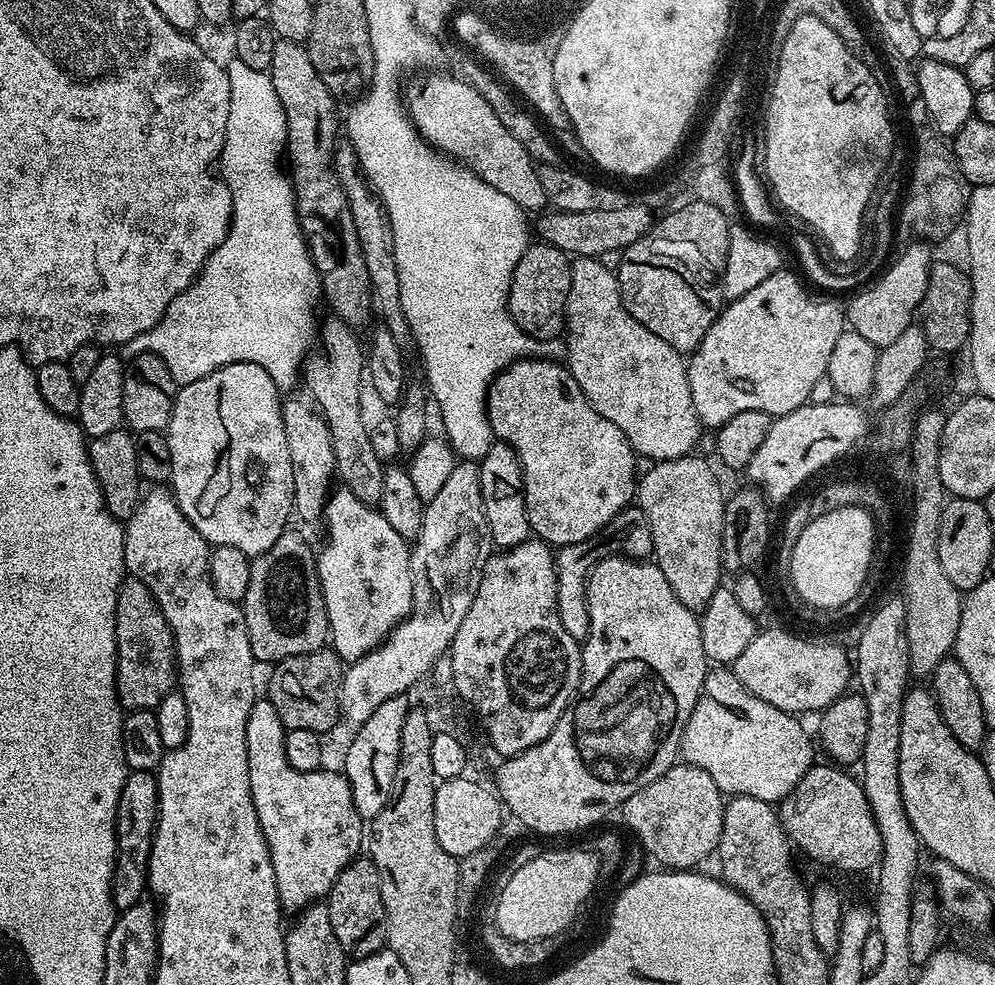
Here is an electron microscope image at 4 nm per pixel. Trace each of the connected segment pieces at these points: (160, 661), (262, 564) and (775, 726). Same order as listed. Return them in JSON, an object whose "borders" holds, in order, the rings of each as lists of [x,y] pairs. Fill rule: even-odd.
{"borders":[[[[125,575],[116,603],[116,699],[121,709],[154,710],[178,684],[176,643],[170,626],[150,590],[138,578]]],[[[285,530],[270,550],[252,560],[250,587],[242,602],[252,659],[267,666],[298,654],[317,652],[330,640],[324,592],[316,569],[317,553],[292,531]]],[[[716,666],[709,671],[708,676],[704,680],[704,685],[700,691],[698,702],[694,706],[694,710],[690,714],[690,718],[684,727],[684,733],[680,739],[680,756],[683,763],[693,764],[694,766],[706,770],[706,774],[710,774],[710,778],[714,778],[714,782],[720,787],[720,791],[729,797],[734,796],[753,796],[754,798],[762,798],[762,802],[773,806],[779,805],[794,790],[794,786],[798,786],[798,782],[802,778],[802,774],[806,774],[812,768],[814,757],[812,757],[812,744],[814,748],[814,740],[808,737],[808,732],[799,724],[797,717],[790,712],[778,710],[778,706],[770,706],[770,702],[762,702],[762,698],[758,698],[754,694],[750,694],[750,690],[746,690],[746,686],[742,686],[742,682],[738,682],[738,678],[727,667]]]]}

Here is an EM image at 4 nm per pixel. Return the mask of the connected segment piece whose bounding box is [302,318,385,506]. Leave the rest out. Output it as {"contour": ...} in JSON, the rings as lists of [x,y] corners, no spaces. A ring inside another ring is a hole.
{"contour":[[[329,318],[323,321],[318,332],[318,348],[320,352],[313,351],[305,359],[302,365],[302,384],[312,391],[315,407],[320,416],[328,424],[329,436],[332,439],[333,458],[335,460],[335,475],[341,478],[343,487],[351,490],[353,494],[362,502],[376,506],[382,498],[382,478],[384,477],[385,465],[380,464],[380,456],[376,453],[376,448],[372,445],[372,436],[368,433],[368,428],[364,425],[364,412],[360,409],[360,380],[366,376],[366,352],[362,347],[362,340],[355,336],[353,325],[343,324],[338,319]]]}

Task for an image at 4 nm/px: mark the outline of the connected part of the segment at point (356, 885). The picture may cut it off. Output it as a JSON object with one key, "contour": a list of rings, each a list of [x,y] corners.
{"contour":[[[357,858],[350,861],[332,883],[326,903],[330,926],[334,926],[334,934],[338,934],[338,942],[345,956],[352,960],[366,958],[366,954],[374,954],[378,949],[385,947],[388,938],[386,906],[382,906],[378,866],[374,866],[372,859]]]}

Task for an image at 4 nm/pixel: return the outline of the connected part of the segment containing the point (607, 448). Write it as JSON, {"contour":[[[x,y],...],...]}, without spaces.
{"contour":[[[536,359],[516,360],[493,378],[488,387],[488,421],[493,437],[501,444],[509,444],[520,459],[529,529],[545,544],[563,546],[605,531],[613,518],[633,503],[638,457],[626,434],[590,406],[586,394],[582,394],[582,386],[574,382],[563,363]]]}

